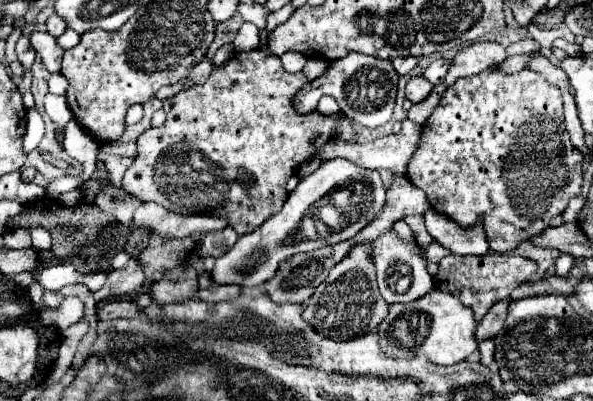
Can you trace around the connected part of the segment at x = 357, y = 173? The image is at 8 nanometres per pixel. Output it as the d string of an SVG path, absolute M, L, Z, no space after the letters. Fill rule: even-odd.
M330 159L330 161L324 161L314 173L306 175L298 187L288 195L284 207L280 213L268 217L258 229L254 229L252 233L246 233L242 237L238 237L236 245L226 253L222 255L220 259L216 259L216 265L214 269L210 271L210 279L216 283L216 285L228 285L228 283L236 283L236 285L242 285L242 287L254 287L254 285L262 285L268 281L268 277L272 277L278 269L278 263L292 257L294 253L306 253L306 251L312 251L312 249L320 249L324 245L336 245L340 241L346 241L346 239L352 239L354 235L358 235L386 205L386 187L380 179L380 173L374 171L374 169L364 169L348 159ZM360 179L366 179L372 183L374 187L374 201L370 205L368 211L362 213L362 217L354 223L350 223L350 227L334 233L332 237L328 239L316 239L316 241L306 241L306 239L300 239L298 237L298 229L300 229L300 223L304 219L304 215L308 213L308 209L320 199L324 197L328 191L336 189L336 187L342 187L346 183L354 183L354 181L360 181Z

